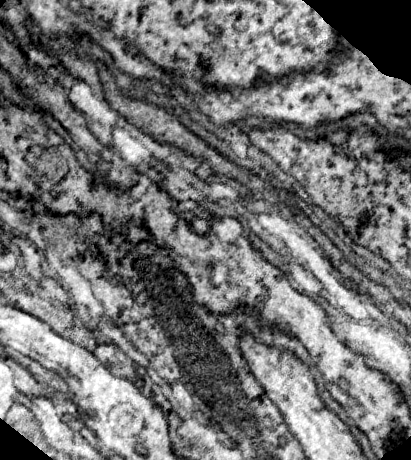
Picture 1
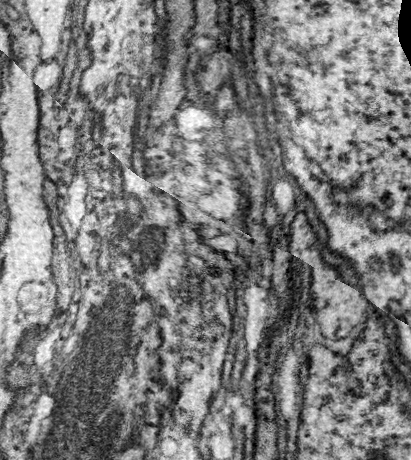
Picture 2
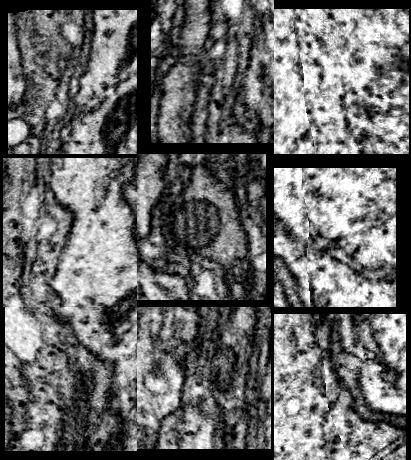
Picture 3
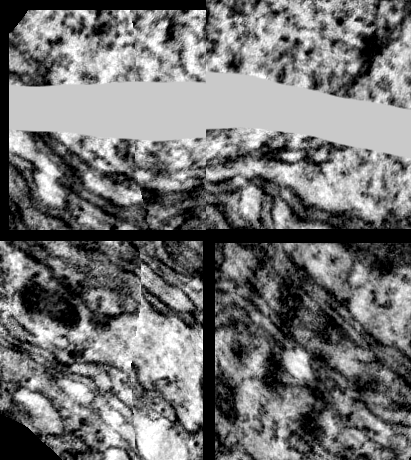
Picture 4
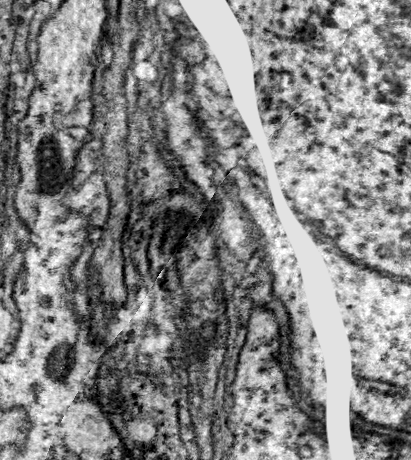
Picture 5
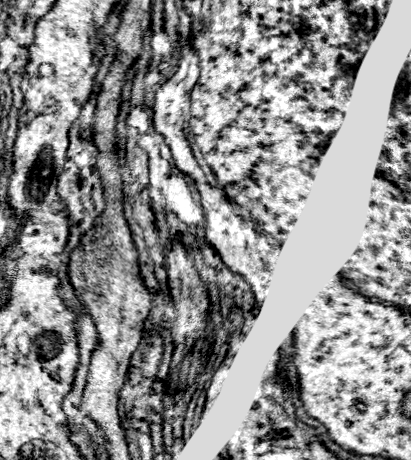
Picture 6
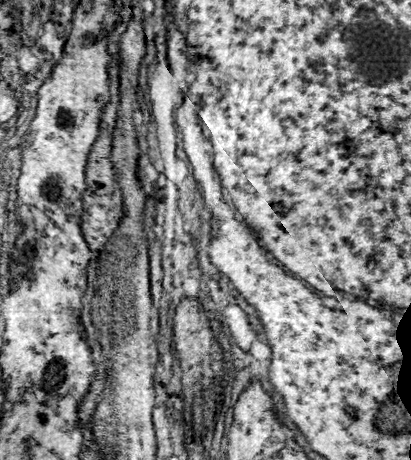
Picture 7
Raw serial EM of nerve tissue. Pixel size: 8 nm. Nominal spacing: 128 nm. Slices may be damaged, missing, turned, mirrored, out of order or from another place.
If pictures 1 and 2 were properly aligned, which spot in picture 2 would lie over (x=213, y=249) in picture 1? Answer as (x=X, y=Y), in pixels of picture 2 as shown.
(x=212, y=258)

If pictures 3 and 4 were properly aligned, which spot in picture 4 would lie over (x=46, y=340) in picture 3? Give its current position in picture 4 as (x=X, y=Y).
(x=191, y=437)

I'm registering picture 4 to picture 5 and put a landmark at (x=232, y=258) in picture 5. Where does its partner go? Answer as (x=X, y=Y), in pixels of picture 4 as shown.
(x=255, y=252)

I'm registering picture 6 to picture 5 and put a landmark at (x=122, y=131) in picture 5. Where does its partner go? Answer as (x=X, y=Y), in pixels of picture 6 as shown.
(x=129, y=111)

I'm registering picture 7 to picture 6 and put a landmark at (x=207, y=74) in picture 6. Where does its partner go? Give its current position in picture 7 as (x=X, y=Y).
(x=213, y=69)

